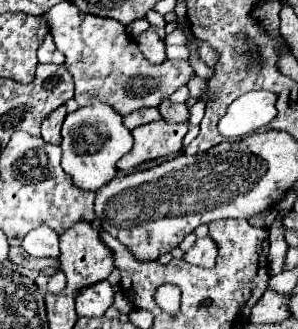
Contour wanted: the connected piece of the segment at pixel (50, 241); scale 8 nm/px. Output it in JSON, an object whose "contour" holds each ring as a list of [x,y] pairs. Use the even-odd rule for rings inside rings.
{"contour":[[[37,227],[25,235],[21,247],[31,257],[57,257],[59,255],[59,235],[49,227]]]}

